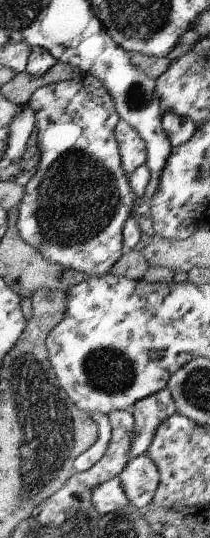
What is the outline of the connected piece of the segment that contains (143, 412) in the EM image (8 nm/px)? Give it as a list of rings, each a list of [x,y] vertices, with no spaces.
[[[165,388],[141,401],[131,408],[134,414],[134,438],[130,444],[129,460],[147,452],[158,426],[166,418],[177,412],[177,403],[172,392]]]

